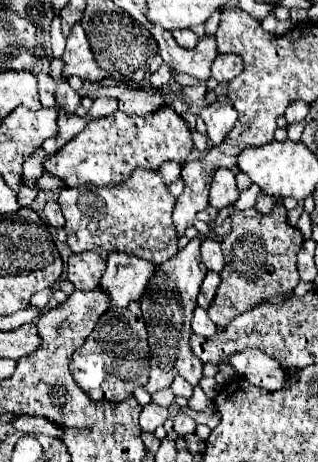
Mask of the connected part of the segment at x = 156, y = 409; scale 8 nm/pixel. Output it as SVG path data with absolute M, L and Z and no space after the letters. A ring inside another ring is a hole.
M150 402L148 406L142 408L140 414L140 428L144 432L154 432L158 426L162 426L170 416L170 410L166 406L158 406L154 402Z

